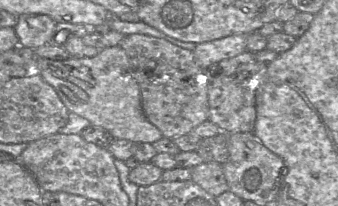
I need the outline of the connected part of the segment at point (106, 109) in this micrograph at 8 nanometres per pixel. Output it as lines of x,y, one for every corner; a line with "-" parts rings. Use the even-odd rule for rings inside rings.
121,46
106,47
91,58
71,57
59,61
38,57
37,73
55,89
70,112
86,118
93,126
108,130
114,139
154,143
164,137
143,112
140,88

